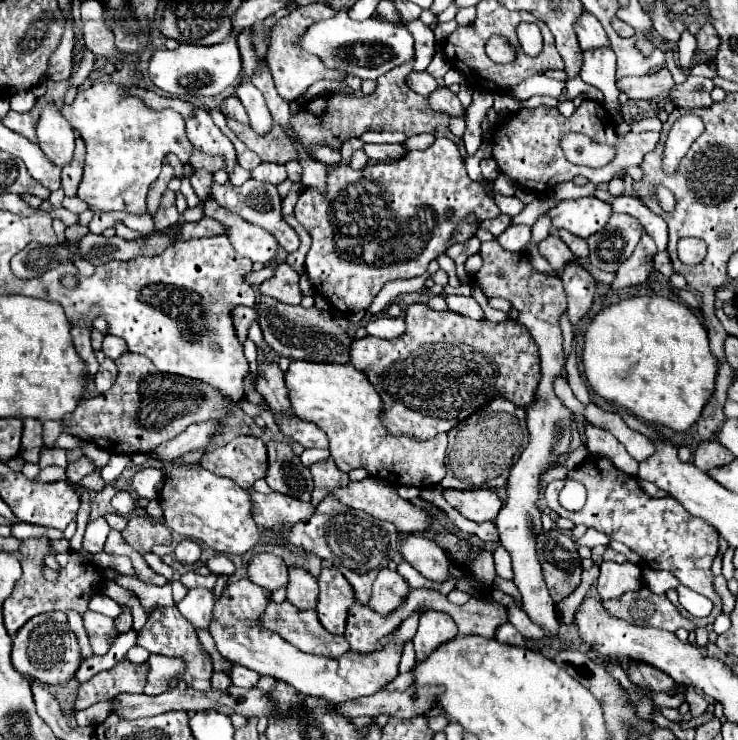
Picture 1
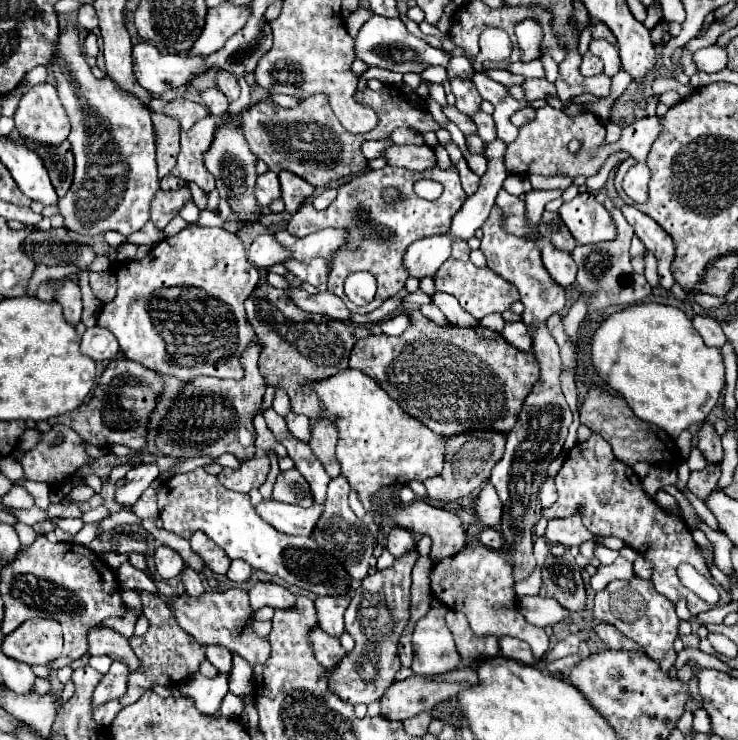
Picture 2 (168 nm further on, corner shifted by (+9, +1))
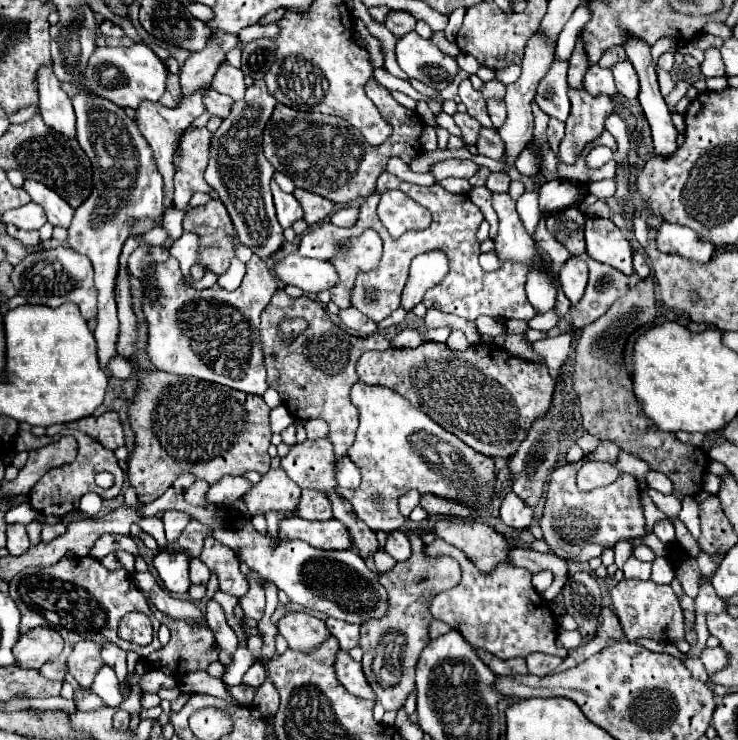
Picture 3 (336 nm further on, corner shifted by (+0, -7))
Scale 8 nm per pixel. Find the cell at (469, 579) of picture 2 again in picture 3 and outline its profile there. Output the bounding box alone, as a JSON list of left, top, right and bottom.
[426,538,558,660]

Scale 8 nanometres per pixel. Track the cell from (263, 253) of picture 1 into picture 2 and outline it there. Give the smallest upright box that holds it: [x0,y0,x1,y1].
[249,234,293,270]

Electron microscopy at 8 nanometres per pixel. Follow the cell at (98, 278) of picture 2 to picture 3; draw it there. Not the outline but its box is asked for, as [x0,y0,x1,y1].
[108,354,132,378]

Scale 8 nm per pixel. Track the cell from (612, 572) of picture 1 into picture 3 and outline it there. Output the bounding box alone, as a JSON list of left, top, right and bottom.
[622,558,652,580]

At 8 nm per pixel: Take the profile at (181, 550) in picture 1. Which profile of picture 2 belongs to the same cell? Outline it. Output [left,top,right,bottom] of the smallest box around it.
[153,546,185,580]

